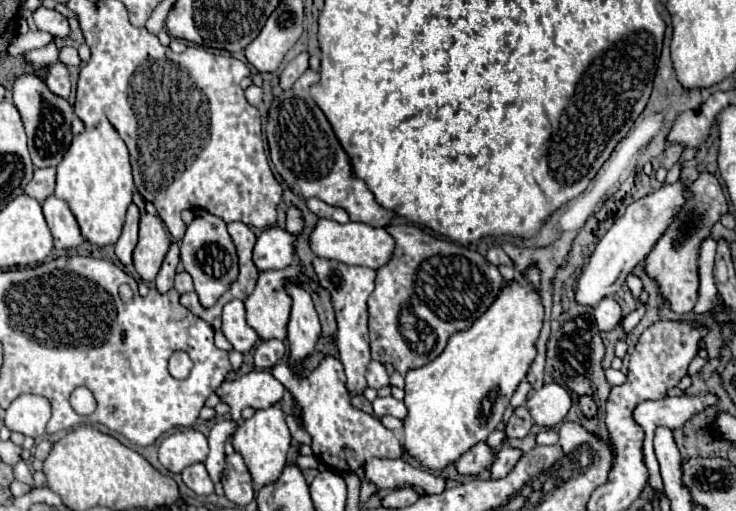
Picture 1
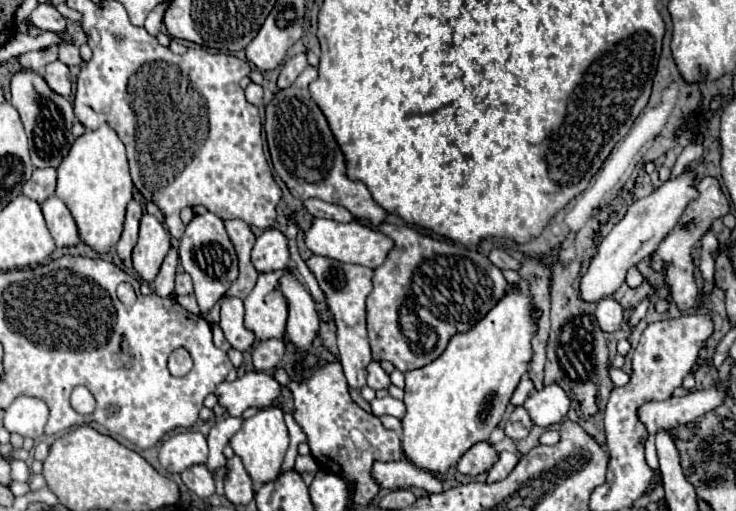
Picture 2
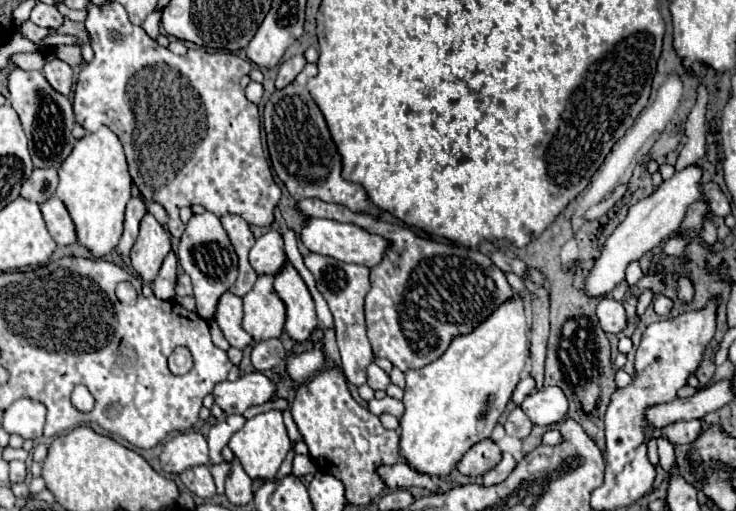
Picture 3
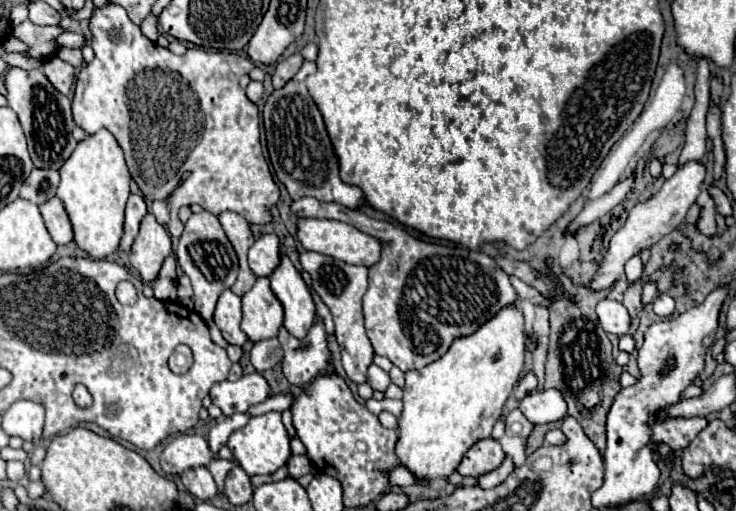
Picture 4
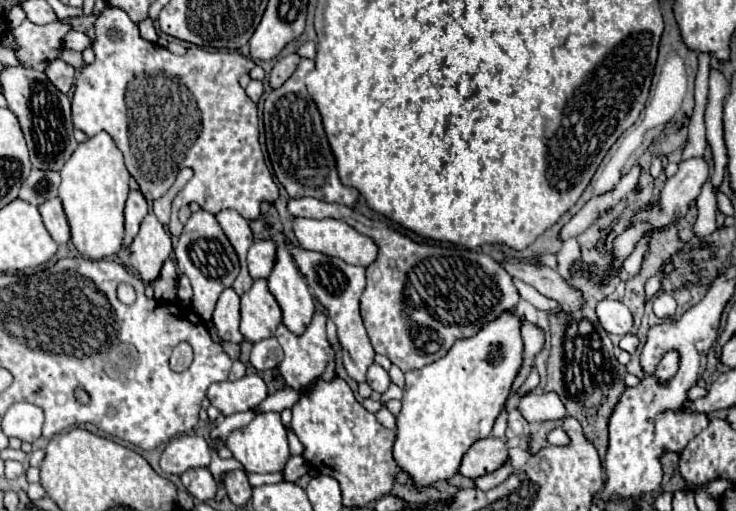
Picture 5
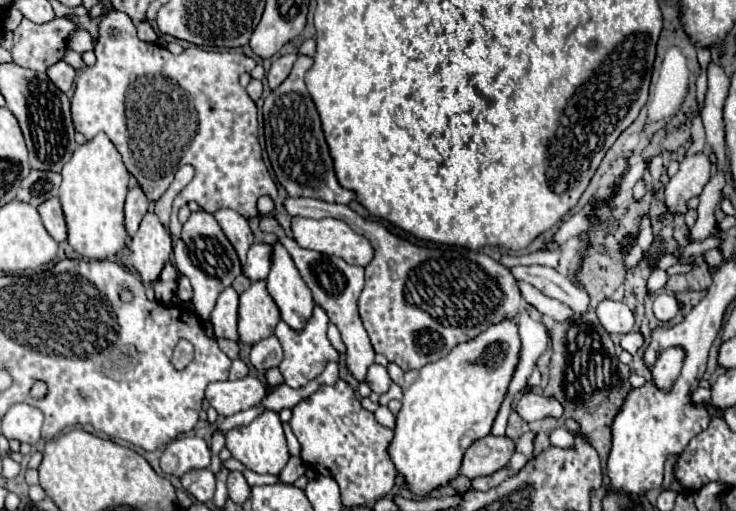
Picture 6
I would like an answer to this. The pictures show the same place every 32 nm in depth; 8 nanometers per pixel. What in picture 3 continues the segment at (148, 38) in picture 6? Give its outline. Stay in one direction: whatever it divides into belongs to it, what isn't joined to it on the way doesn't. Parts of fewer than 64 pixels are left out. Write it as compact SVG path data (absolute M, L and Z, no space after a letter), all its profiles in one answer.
M160 12L148 14L148 18L144 20L142 28L144 28L144 32L146 32L150 38L156 40L156 36L158 36L158 32L160 32Z

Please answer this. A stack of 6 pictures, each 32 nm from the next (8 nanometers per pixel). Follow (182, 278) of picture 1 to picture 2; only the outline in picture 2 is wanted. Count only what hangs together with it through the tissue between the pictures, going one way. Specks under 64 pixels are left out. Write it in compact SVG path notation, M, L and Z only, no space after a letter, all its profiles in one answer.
M182 272L176 276L176 294L178 296L184 296L184 294L192 294L192 278Z

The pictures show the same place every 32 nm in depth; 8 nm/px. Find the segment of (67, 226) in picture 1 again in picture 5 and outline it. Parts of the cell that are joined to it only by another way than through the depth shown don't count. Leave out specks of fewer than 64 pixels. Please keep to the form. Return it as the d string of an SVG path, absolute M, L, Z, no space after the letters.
M50 198L44 204L40 204L38 210L40 210L42 222L44 222L46 230L50 232L50 236L54 238L54 242L66 244L70 240L70 226L66 222L62 202L58 198Z

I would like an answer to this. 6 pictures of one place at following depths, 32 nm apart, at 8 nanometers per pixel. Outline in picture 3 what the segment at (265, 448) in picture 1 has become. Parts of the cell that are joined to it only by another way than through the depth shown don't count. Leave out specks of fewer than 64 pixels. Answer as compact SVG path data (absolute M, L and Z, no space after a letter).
M270 410L270 412L250 418L246 422L246 426L230 438L228 446L234 452L234 456L240 460L242 468L246 470L246 474L250 478L270 478L272 480L274 474L278 472L280 464L284 462L286 454L290 452L290 438L288 438L286 426L282 422L282 412Z

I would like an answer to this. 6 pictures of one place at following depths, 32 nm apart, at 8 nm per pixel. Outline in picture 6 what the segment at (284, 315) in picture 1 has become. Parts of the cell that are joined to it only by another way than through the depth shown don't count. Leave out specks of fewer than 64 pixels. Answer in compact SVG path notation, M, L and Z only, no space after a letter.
M254 282L246 292L240 294L238 308L238 334L240 342L254 344L274 334L274 328L280 320L278 306L270 294L266 294L266 282Z

